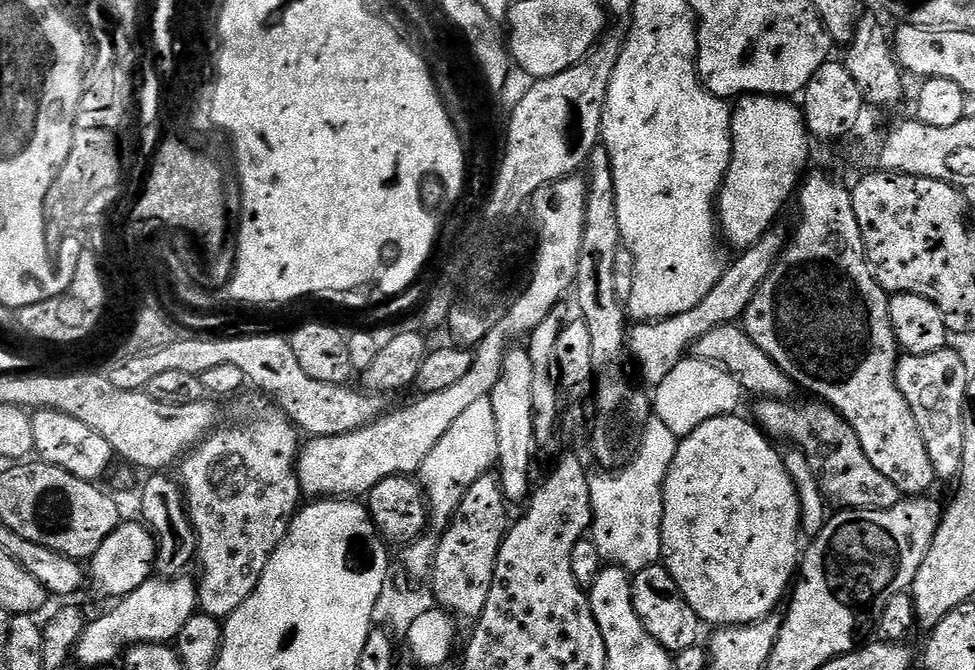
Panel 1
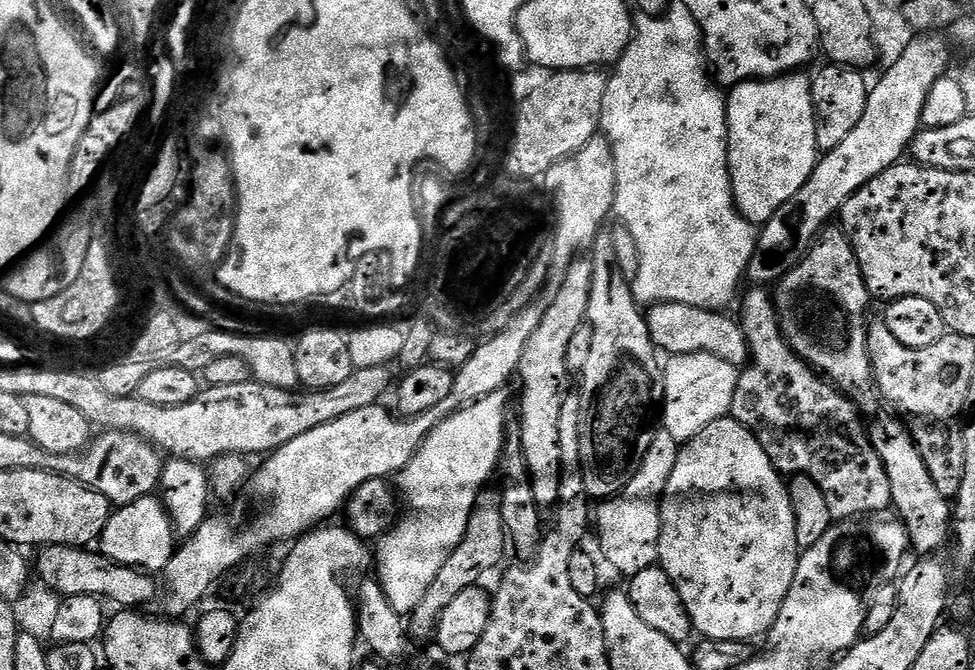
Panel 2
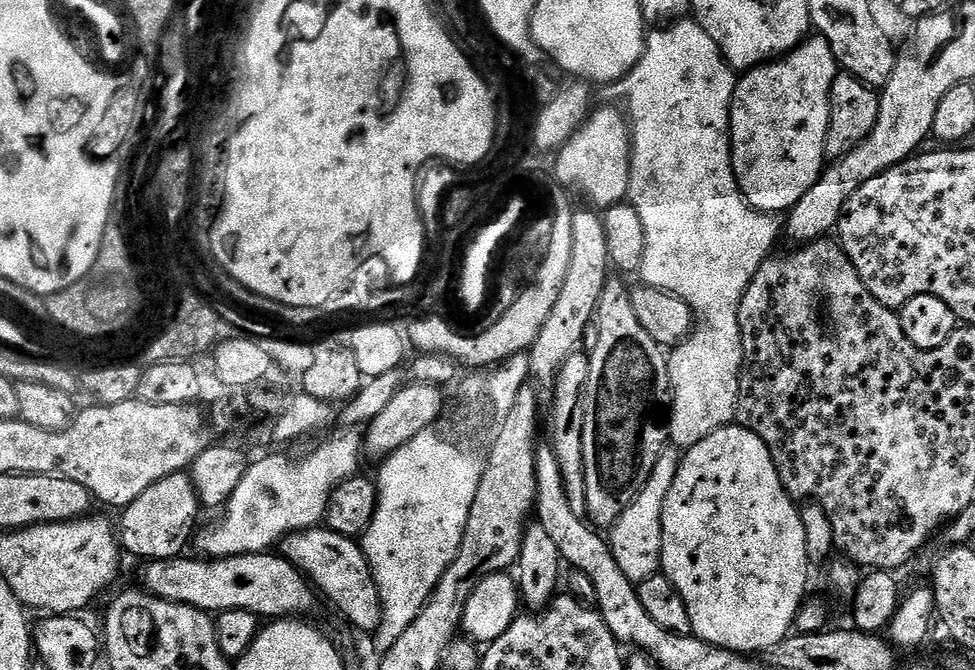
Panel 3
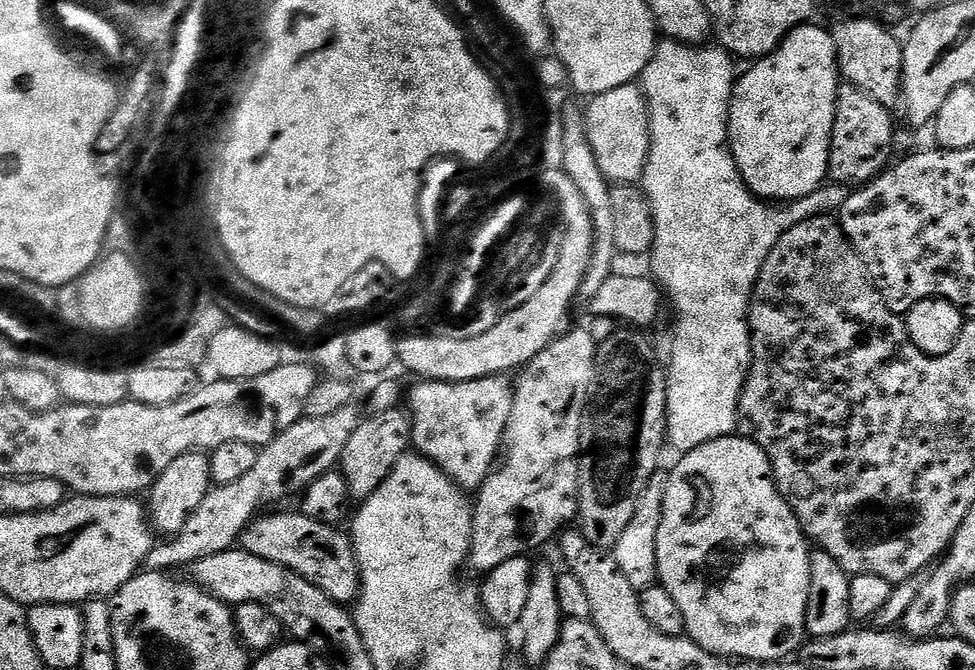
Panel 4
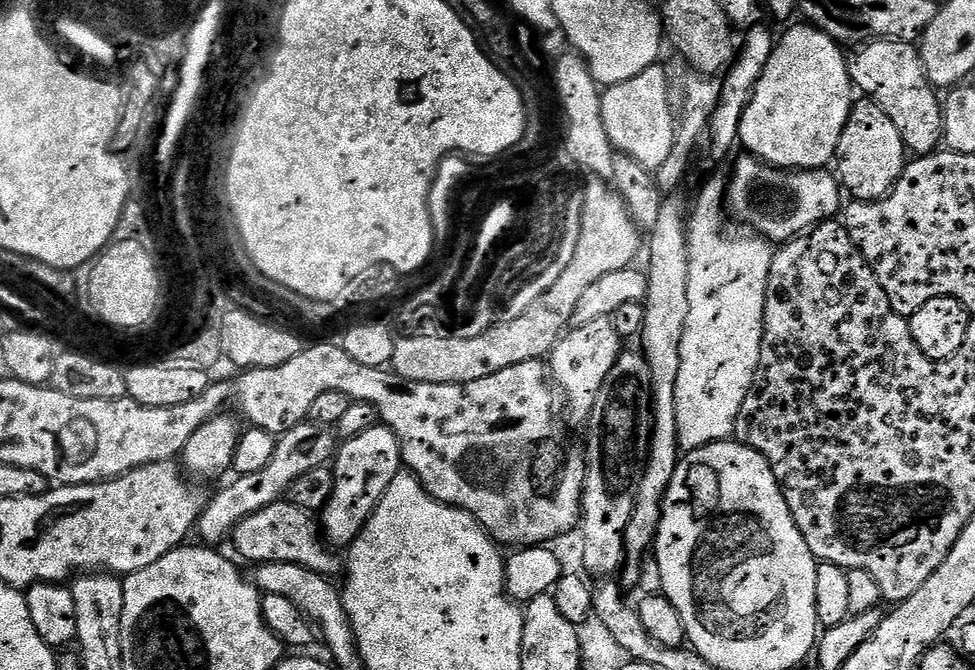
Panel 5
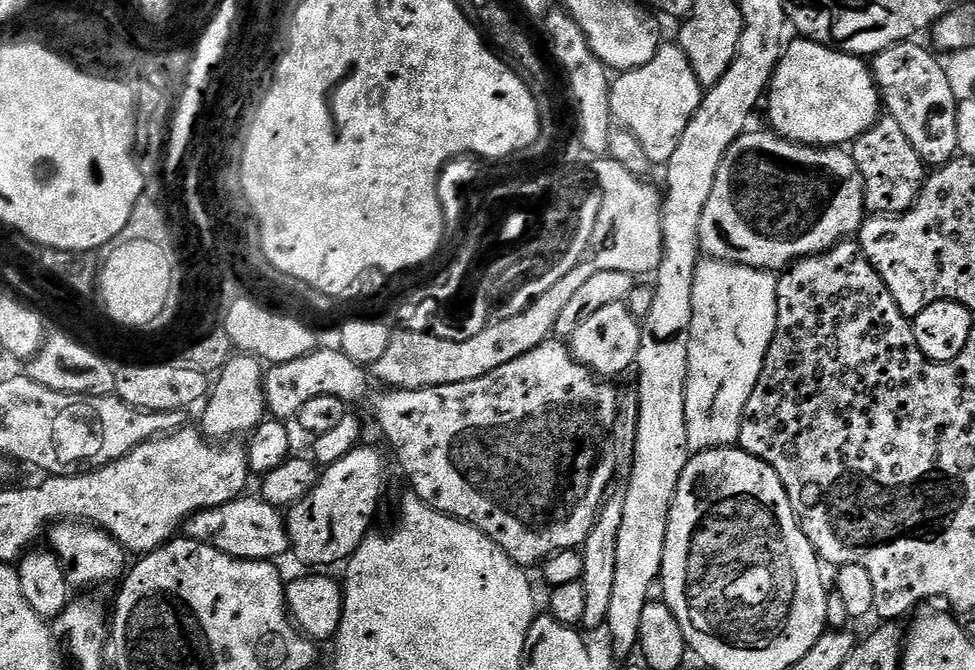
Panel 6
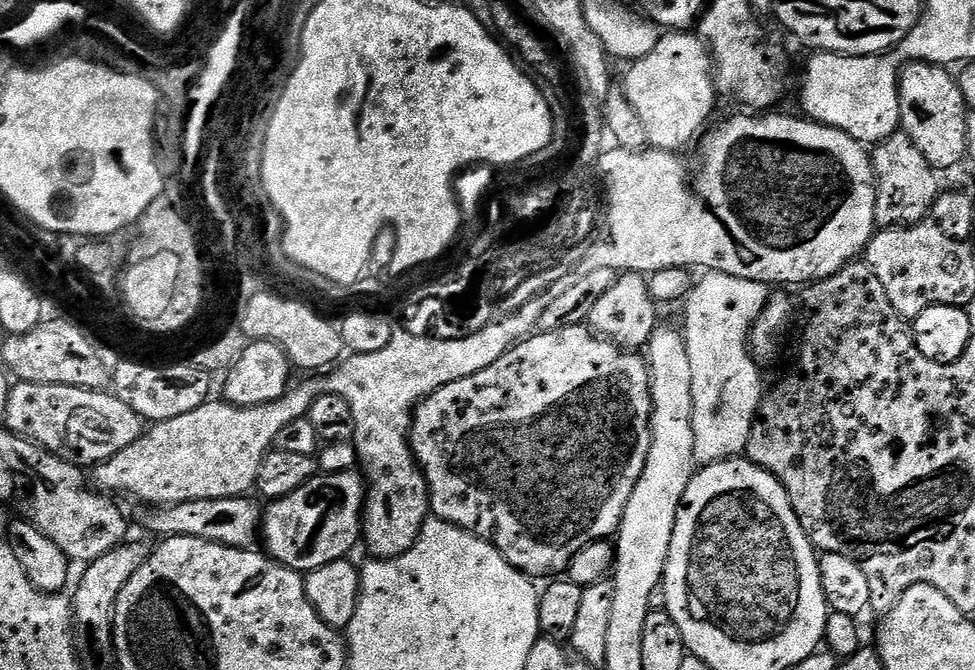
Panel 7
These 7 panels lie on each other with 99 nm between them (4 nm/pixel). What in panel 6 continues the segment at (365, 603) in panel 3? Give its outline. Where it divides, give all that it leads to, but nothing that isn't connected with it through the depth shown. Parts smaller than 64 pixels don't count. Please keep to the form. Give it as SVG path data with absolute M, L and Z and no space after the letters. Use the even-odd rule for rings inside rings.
M241 495L217 508L207 508L194 513L190 519L184 521L183 535L206 546L214 546L214 550L239 560L276 562L279 561L279 556L289 555L290 545L285 513L255 495L252 495L253 497L248 495Z

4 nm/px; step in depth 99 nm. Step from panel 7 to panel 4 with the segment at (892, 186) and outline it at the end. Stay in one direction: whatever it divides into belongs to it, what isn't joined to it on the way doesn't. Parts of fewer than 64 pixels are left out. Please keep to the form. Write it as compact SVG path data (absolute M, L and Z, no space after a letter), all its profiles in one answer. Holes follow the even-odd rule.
M841 83L836 95L836 117L832 127L832 141L828 151L828 174L837 184L863 186L875 180L885 168L889 167L892 156L892 116L889 105L870 98L853 84Z

